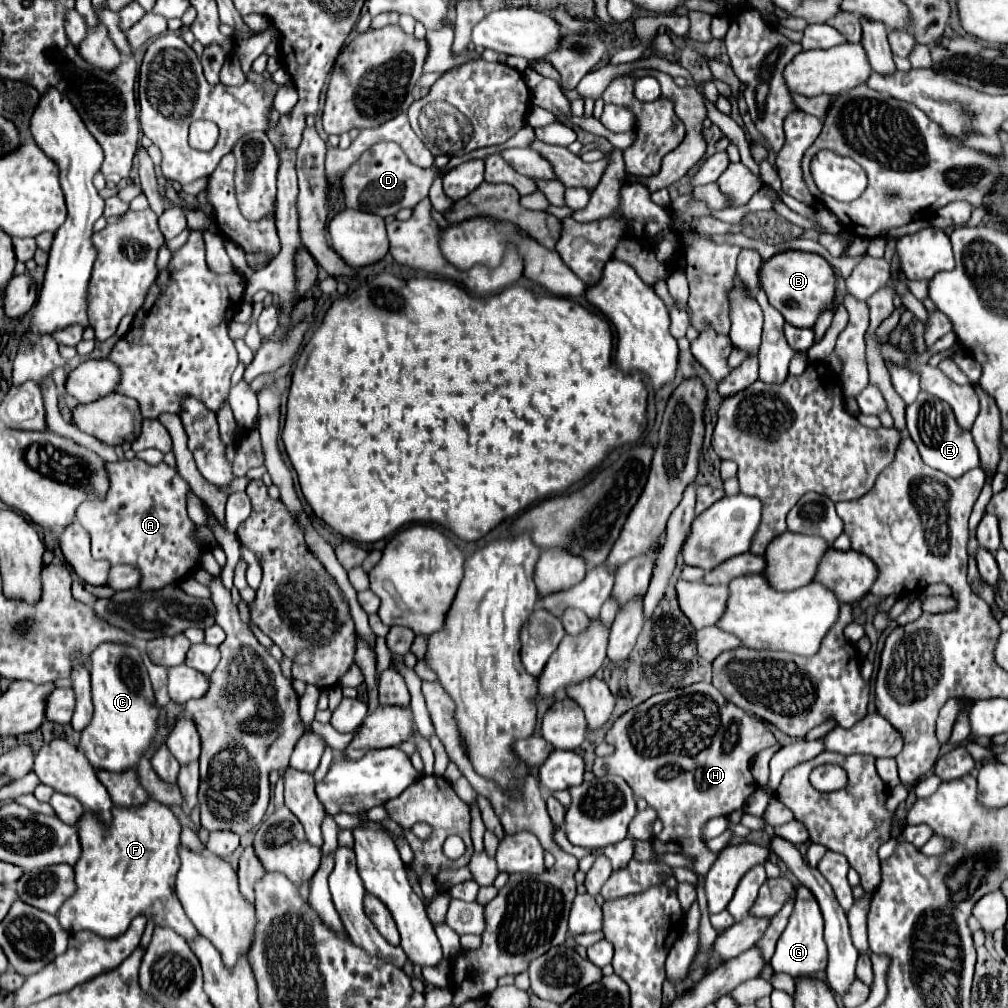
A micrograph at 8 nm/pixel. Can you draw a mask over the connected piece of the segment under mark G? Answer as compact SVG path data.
M798 887L796 889L796 907L790 915L788 927L784 929L784 935L780 935L778 945L776 945L776 953L770 961L772 969L776 973L786 973L794 979L798 977L812 977L820 971L824 971L826 967L826 947L824 947L824 921L820 915L820 907L814 899L814 895L806 889L806 887Z

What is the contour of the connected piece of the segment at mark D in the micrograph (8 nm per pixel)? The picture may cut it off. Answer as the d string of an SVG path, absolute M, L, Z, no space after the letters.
M376 143L344 175L346 207L390 217L404 207L414 209L424 197L428 197L434 179L442 175L444 173L438 167L420 169L412 165L396 143Z

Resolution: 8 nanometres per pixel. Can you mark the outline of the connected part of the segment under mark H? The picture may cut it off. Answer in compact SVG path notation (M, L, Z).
M696 683L682 689L664 691L652 695L640 707L626 711L612 729L606 733L606 743L614 745L614 755L598 757L594 761L596 775L620 775L634 791L636 799L646 799L648 805L658 813L658 819L664 823L660 835L652 839L654 855L662 857L666 853L678 853L692 861L690 871L696 875L706 875L714 865L720 853L708 849L708 839L704 837L704 827L712 817L728 817L734 809L742 809L748 797L756 791L756 781L750 771L752 757L776 745L776 739L764 721L740 711L734 703L724 699L712 683Z

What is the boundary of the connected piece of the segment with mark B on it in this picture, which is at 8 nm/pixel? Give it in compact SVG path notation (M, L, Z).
M786 251L774 255L760 269L760 285L764 287L770 305L778 309L786 323L794 327L812 329L820 313L828 309L836 311L836 275L832 265L818 253Z

